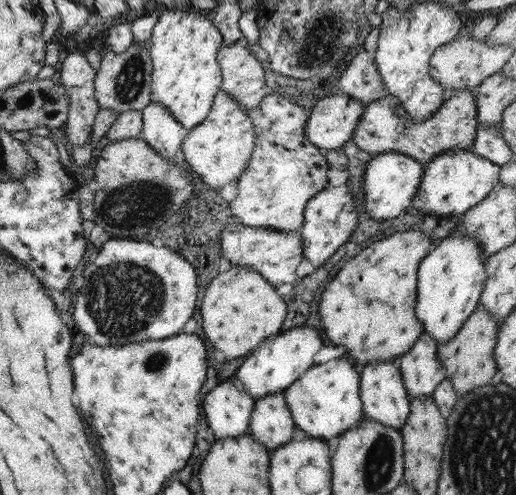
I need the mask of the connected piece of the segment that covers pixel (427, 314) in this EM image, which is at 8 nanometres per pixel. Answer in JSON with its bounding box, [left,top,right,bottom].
[415,225,487,345]

